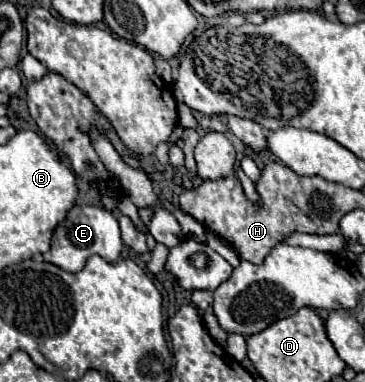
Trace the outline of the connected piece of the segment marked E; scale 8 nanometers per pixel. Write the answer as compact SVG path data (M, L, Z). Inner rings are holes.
M74 206L68 212L66 220L62 224L58 224L58 228L54 230L52 246L44 254L44 260L50 262L50 264L56 264L58 268L62 268L66 272L78 272L80 268L84 268L84 262L92 254L102 256L110 264L116 262L120 258L122 246L124 244L122 244L122 238L120 238L118 220L114 218L112 212L108 212L100 206Z

